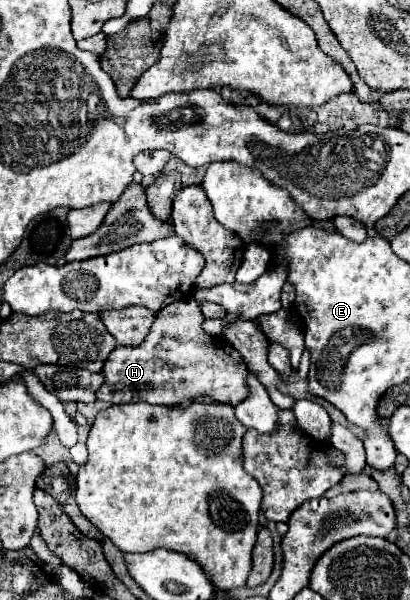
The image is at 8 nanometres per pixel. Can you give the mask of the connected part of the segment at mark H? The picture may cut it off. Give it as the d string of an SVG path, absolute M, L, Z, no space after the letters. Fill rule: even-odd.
M192 297L162 309L142 345L134 349L116 347L108 355L104 363L106 383L98 389L98 399L108 403L144 401L166 407L202 401L202 397L232 407L242 403L250 391L246 385L248 367L242 355L224 337L208 335L202 329L202 323L204 317L200 305Z

